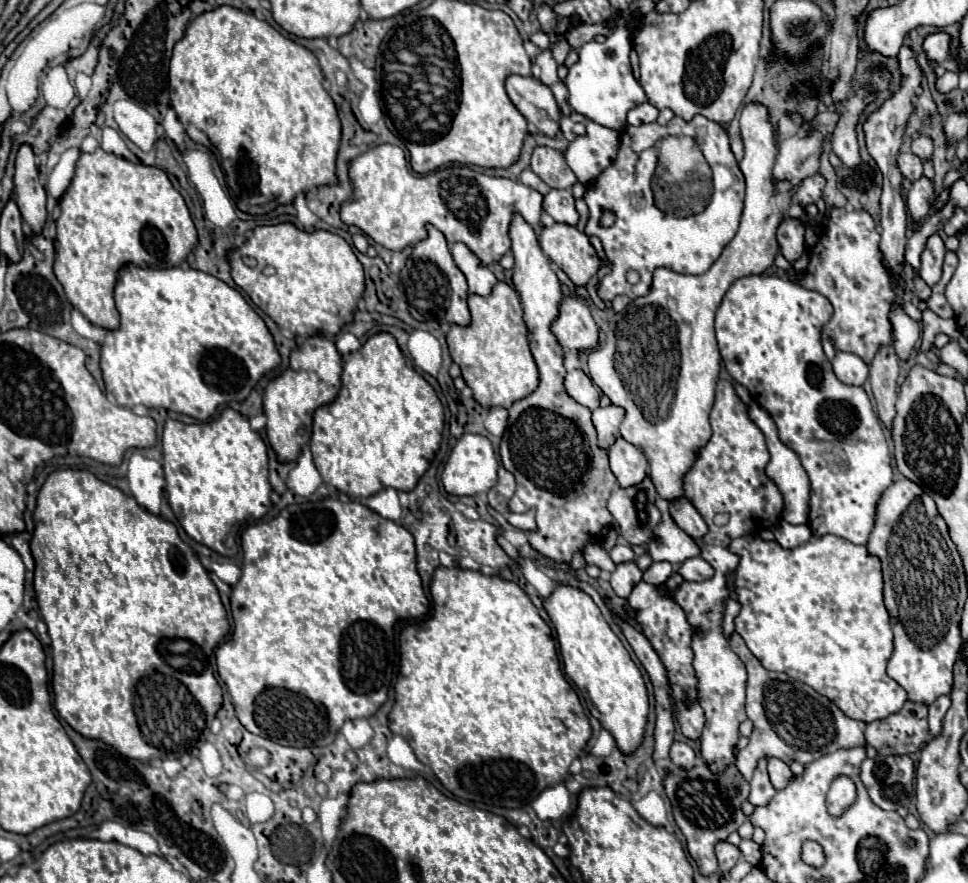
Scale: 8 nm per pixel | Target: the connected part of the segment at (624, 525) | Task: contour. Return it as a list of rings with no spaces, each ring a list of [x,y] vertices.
[[[650,477],[638,487],[616,489],[608,499],[608,511],[620,527],[620,537],[628,545],[646,545],[652,529],[660,523],[660,511],[654,507],[656,489]]]

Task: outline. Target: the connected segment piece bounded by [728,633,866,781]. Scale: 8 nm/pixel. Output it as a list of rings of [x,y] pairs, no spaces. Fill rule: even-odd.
[[[734,633],[728,643],[730,643],[730,649],[746,665],[746,671],[748,671],[746,713],[748,713],[748,719],[756,725],[750,735],[750,745],[746,749],[746,753],[750,755],[748,759],[754,759],[754,761],[736,761],[736,767],[746,781],[752,779],[752,773],[754,773],[760,757],[778,757],[778,759],[786,759],[786,763],[788,761],[810,763],[826,753],[836,751],[838,747],[864,745],[866,723],[854,721],[854,719],[842,715],[842,711],[834,703],[830,703],[830,699],[816,693],[806,683],[796,681],[796,679],[788,677],[786,673],[776,673],[776,671],[764,669],[760,665],[760,661],[748,651],[744,639],[738,633]],[[770,721],[778,721],[780,735],[774,731]]]

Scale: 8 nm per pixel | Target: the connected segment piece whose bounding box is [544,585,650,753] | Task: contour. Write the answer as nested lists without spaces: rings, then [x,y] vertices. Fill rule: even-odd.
[[[556,585],[552,595],[548,595],[544,599],[544,609],[546,609],[556,633],[558,633],[560,653],[562,653],[562,661],[564,661],[564,673],[576,683],[576,687],[580,689],[580,693],[588,701],[590,713],[600,721],[600,725],[606,731],[612,733],[612,737],[616,739],[616,745],[626,753],[634,751],[634,747],[638,747],[638,743],[642,743],[642,731],[646,725],[650,705],[648,705],[648,693],[646,693],[642,673],[636,667],[636,663],[632,661],[630,653],[624,649],[622,641],[610,629],[610,625],[602,617],[600,609],[592,601],[592,597],[586,595],[582,589],[572,587],[572,585]]]

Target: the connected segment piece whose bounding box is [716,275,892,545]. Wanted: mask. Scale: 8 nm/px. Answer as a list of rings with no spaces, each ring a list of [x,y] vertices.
[[[752,275],[752,277],[742,277],[738,279],[730,289],[728,293],[724,295],[722,299],[722,305],[716,313],[716,339],[718,339],[718,347],[720,347],[720,353],[722,353],[722,361],[724,361],[724,367],[726,371],[732,375],[732,379],[740,385],[744,385],[750,395],[754,397],[756,403],[760,403],[774,419],[776,427],[778,427],[778,433],[780,433],[780,441],[784,445],[788,445],[790,449],[794,449],[810,477],[810,519],[808,519],[808,525],[814,533],[814,537],[822,537],[822,535],[838,535],[842,539],[848,539],[850,543],[854,545],[866,545],[868,541],[868,535],[872,531],[872,525],[874,525],[874,513],[876,513],[876,505],[878,505],[878,499],[882,495],[882,491],[892,483],[892,465],[890,465],[890,447],[888,447],[888,441],[884,437],[884,431],[882,431],[882,425],[880,425],[880,419],[878,415],[874,413],[870,401],[868,401],[868,395],[864,393],[862,387],[850,387],[850,385],[844,385],[842,381],[836,379],[834,371],[832,371],[832,365],[830,361],[826,359],[824,351],[822,351],[822,341],[820,341],[820,331],[822,327],[828,323],[832,315],[832,305],[830,301],[820,295],[818,291],[810,291],[810,289],[804,289],[792,281],[786,281],[786,279],[780,279],[780,277],[772,277],[772,275]]]

